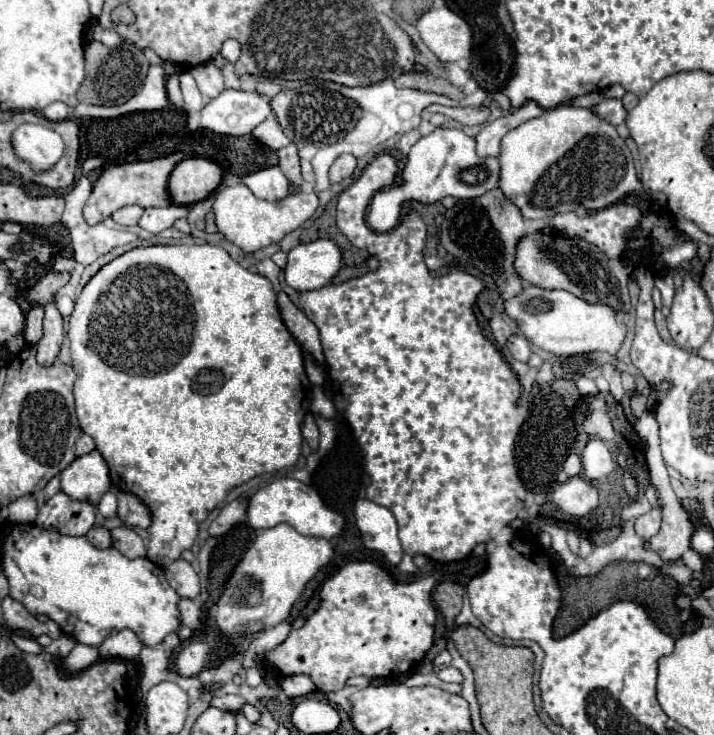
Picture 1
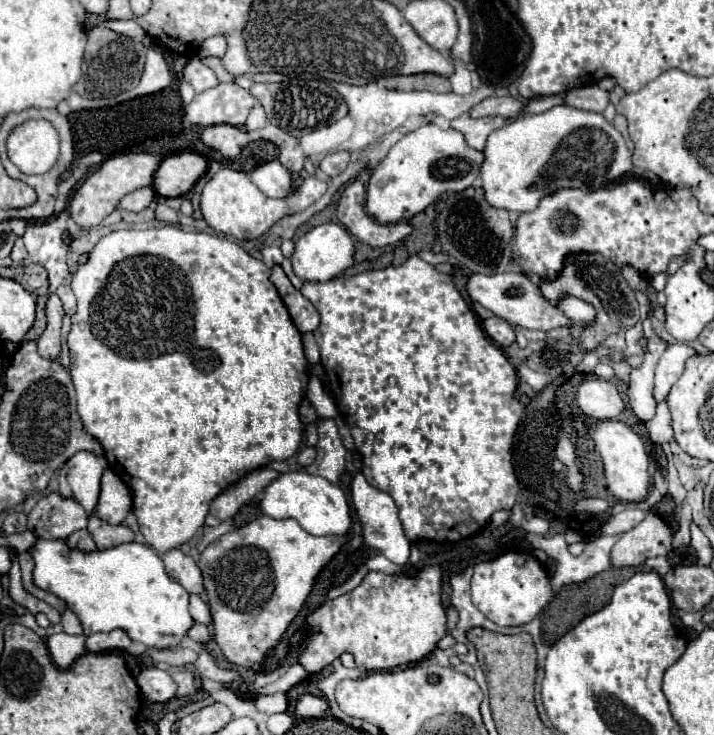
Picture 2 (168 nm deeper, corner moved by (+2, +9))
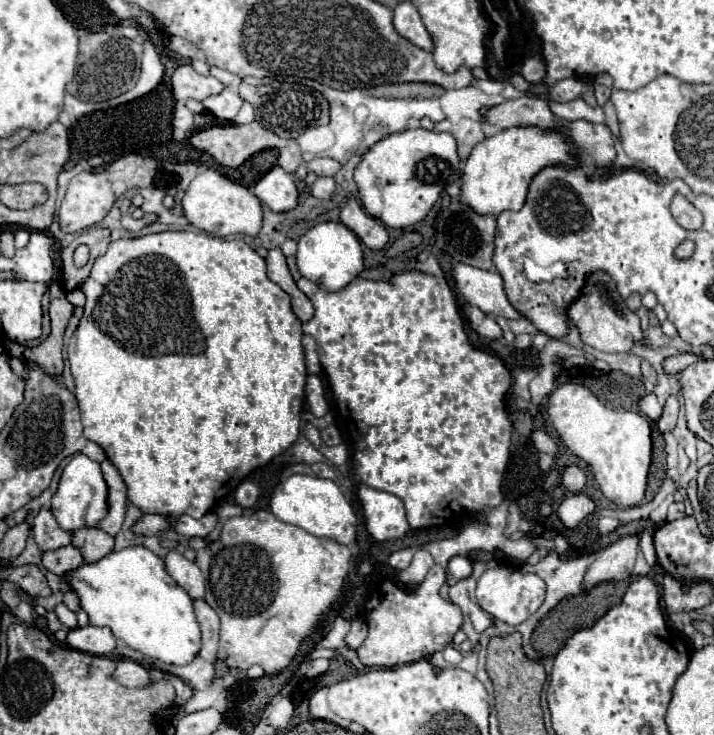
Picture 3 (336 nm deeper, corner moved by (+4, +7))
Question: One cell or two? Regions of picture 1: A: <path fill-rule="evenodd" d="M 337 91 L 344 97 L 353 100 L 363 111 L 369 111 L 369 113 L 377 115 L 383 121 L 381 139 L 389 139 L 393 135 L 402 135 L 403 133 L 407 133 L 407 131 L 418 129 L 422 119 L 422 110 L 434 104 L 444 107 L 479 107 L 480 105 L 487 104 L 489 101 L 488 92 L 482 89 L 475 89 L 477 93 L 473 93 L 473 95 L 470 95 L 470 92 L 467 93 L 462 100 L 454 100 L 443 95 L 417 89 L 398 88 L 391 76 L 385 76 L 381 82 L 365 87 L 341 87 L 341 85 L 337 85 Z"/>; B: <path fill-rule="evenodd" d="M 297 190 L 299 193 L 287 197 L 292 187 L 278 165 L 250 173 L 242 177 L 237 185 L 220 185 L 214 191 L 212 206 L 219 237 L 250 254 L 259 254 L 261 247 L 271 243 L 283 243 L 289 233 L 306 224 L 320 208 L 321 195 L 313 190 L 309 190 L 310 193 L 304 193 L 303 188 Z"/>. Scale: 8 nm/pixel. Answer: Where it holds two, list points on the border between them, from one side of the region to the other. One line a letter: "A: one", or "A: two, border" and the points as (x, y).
A: one
B: two, border (241, 179), (258, 198), (280, 200), (286, 197)

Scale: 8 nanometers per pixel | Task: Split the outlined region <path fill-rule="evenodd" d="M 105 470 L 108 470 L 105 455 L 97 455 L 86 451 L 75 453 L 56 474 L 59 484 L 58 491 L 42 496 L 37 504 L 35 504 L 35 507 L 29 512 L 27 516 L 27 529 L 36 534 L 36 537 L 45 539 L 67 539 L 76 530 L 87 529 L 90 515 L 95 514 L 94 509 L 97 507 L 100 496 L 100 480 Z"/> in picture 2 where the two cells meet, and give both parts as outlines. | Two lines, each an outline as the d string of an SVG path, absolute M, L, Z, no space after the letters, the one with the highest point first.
M86 451L75 453L56 474L59 494L65 498L71 497L77 500L85 509L87 515L95 514L94 509L97 507L100 496L100 480L105 470L108 470L105 455L97 455Z
M59 491L45 494L27 516L27 529L38 538L67 539L76 530L87 529L90 515L74 498L65 498Z

